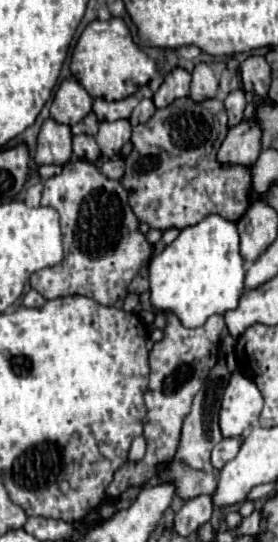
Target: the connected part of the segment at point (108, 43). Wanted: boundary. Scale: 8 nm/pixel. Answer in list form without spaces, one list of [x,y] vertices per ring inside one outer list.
[[[110,18],[104,22],[94,20],[84,28],[74,48],[70,70],[92,98],[122,100],[136,94],[154,78],[156,62],[134,44],[132,34],[122,18]]]

